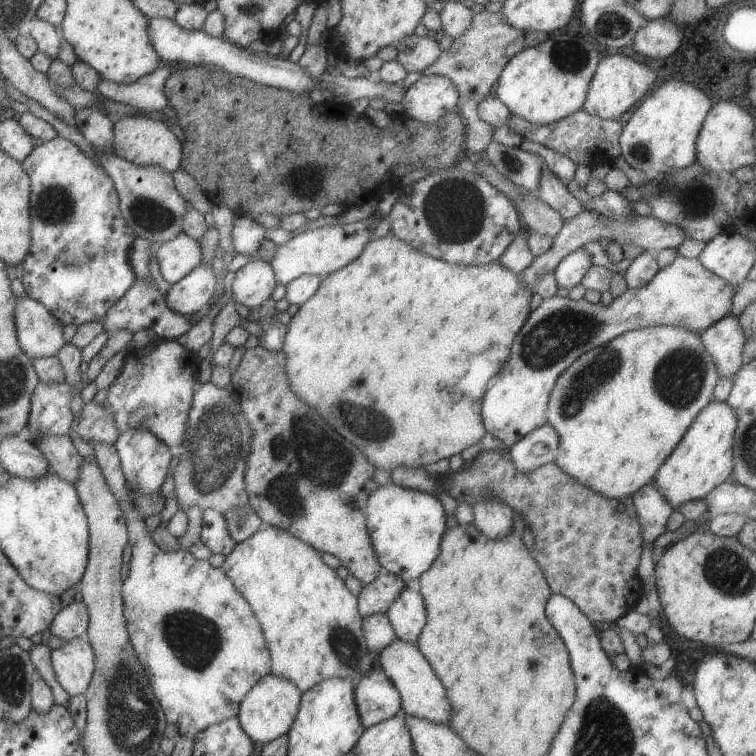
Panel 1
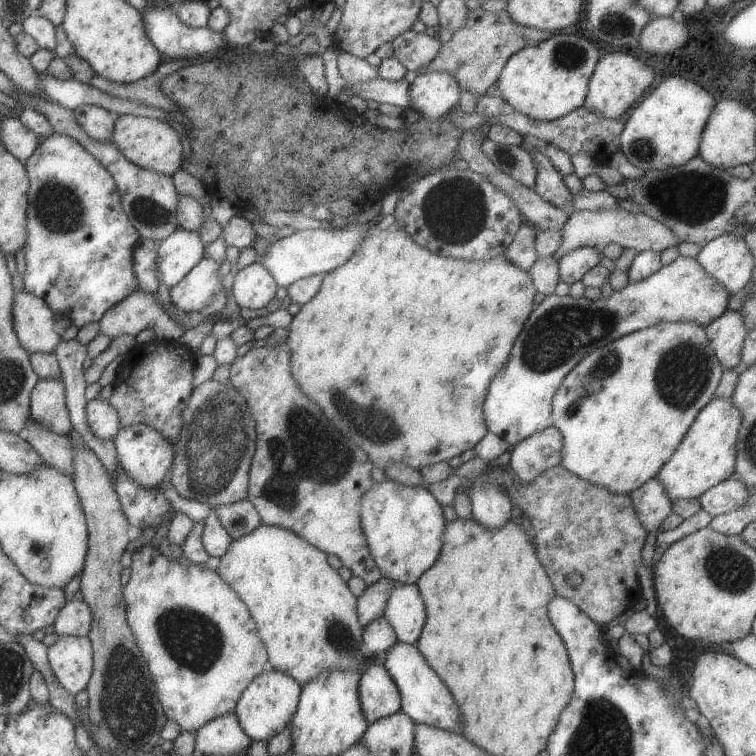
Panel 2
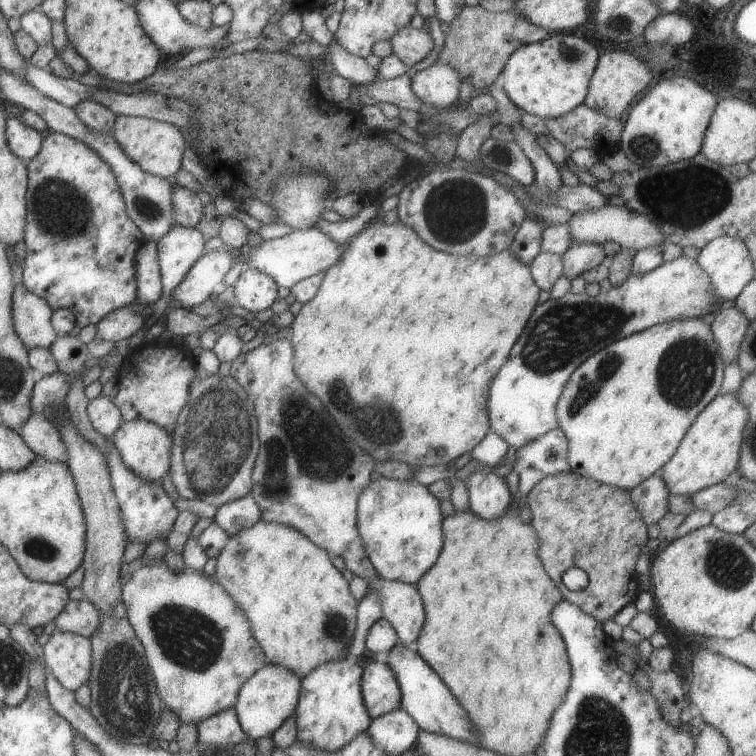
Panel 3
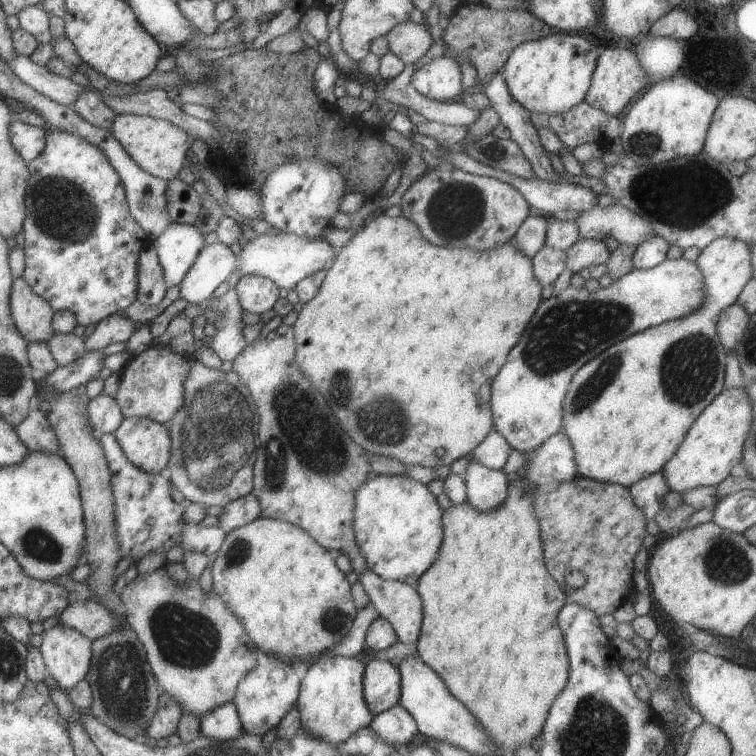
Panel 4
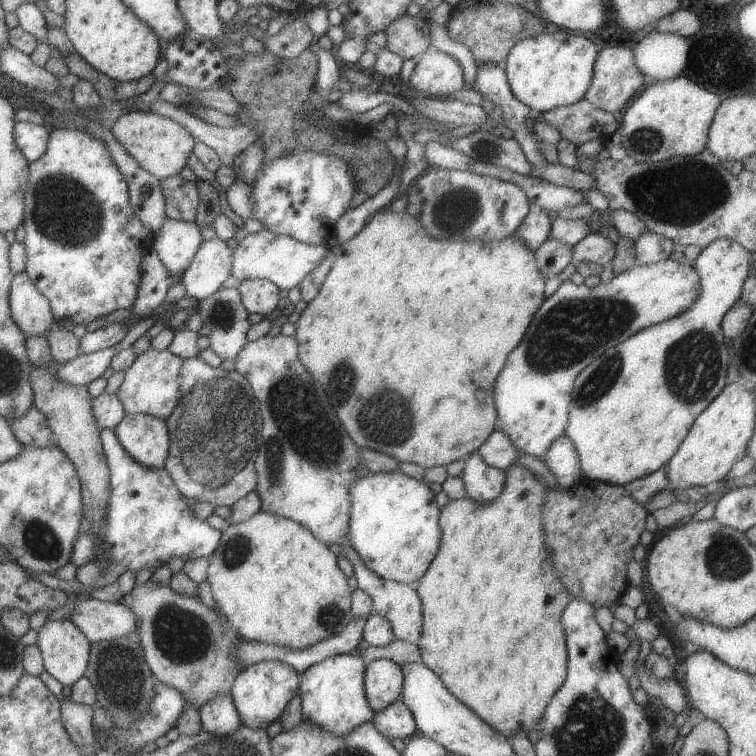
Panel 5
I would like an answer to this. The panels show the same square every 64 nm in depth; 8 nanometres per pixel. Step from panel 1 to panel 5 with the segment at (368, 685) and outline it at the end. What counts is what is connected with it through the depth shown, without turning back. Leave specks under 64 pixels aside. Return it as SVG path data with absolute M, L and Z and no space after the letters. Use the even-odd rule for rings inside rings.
M375 659L364 670L364 693L374 713L393 704L402 692L401 667L387 659Z

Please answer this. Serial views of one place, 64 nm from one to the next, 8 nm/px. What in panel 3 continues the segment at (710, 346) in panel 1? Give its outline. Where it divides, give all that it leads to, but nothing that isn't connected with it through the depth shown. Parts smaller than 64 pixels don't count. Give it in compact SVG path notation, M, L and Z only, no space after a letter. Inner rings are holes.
M720 306L719 312L709 319L709 330L715 340L717 352L725 364L737 362L739 346L749 321L734 306Z

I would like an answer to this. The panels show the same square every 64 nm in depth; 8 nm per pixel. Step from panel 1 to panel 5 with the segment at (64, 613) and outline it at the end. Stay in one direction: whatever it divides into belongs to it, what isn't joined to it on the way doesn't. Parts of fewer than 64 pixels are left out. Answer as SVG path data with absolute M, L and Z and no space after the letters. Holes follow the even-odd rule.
M98 599L77 601L67 620L73 622L73 626L91 643L117 640L121 636L138 640L135 624L137 618L121 602L112 603Z

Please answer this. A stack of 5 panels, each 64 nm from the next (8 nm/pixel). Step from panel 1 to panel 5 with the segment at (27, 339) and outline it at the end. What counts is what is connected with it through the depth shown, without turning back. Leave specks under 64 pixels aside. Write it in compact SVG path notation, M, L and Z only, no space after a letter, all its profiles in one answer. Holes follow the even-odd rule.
M25 271L14 274L10 282L8 303L13 322L25 335L43 338L55 318L48 300L35 290Z

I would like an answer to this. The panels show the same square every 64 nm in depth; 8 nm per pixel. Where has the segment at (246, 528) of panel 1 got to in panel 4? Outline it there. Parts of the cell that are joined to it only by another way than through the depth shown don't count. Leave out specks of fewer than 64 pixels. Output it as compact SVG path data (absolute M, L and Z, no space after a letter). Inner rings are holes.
M253 493L235 499L222 507L222 511L217 516L218 526L226 532L231 532L244 524L253 522L260 515L260 504Z

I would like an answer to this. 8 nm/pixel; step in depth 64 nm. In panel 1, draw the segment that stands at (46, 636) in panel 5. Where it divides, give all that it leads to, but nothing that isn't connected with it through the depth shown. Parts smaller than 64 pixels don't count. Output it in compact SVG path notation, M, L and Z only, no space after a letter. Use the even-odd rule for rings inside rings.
M85 637L64 641L56 650L50 650L50 662L57 683L69 697L84 694L94 670L94 655Z

